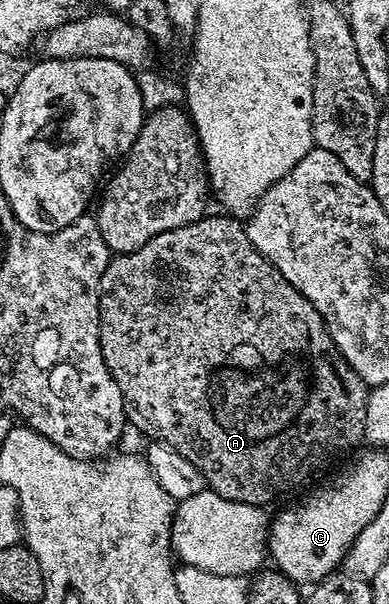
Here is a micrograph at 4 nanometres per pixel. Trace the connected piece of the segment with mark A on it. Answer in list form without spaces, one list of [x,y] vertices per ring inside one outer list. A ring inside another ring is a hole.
[[[206,216],[183,228],[159,232],[159,236],[147,240],[143,248],[110,257],[99,284],[101,351],[115,384],[119,384],[121,395],[125,397],[125,417],[132,429],[134,426],[146,434],[146,439],[160,440],[175,448],[175,452],[187,456],[187,460],[191,460],[191,464],[195,464],[195,468],[199,468],[205,475],[206,487],[223,496],[223,500],[265,508],[268,502],[275,501],[280,494],[303,485],[324,462],[348,450],[356,451],[362,445],[360,442],[365,438],[370,387],[349,367],[339,348],[335,348],[335,340],[331,340],[331,332],[325,327],[325,321],[311,300],[300,294],[253,247],[248,229],[242,223],[240,226],[236,217],[221,217],[225,218]]]

